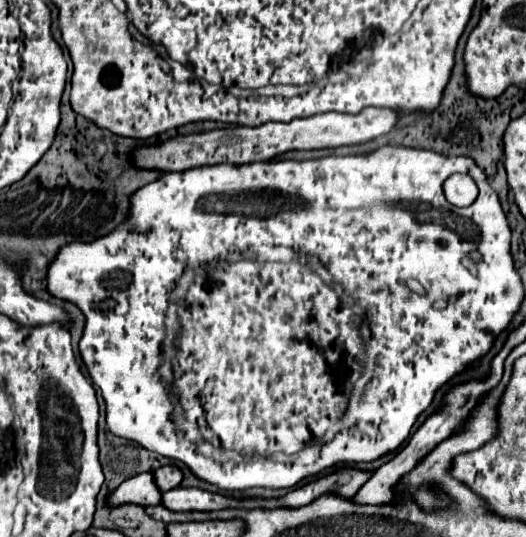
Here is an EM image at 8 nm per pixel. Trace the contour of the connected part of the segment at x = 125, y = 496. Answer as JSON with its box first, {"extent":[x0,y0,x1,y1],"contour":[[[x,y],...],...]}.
{"extent":[108,472,162,506],"contour":[[[150,472],[138,474],[134,478],[124,480],[110,496],[108,506],[122,506],[122,504],[138,504],[138,506],[156,506],[160,504],[162,492],[156,490],[154,478]]]}

